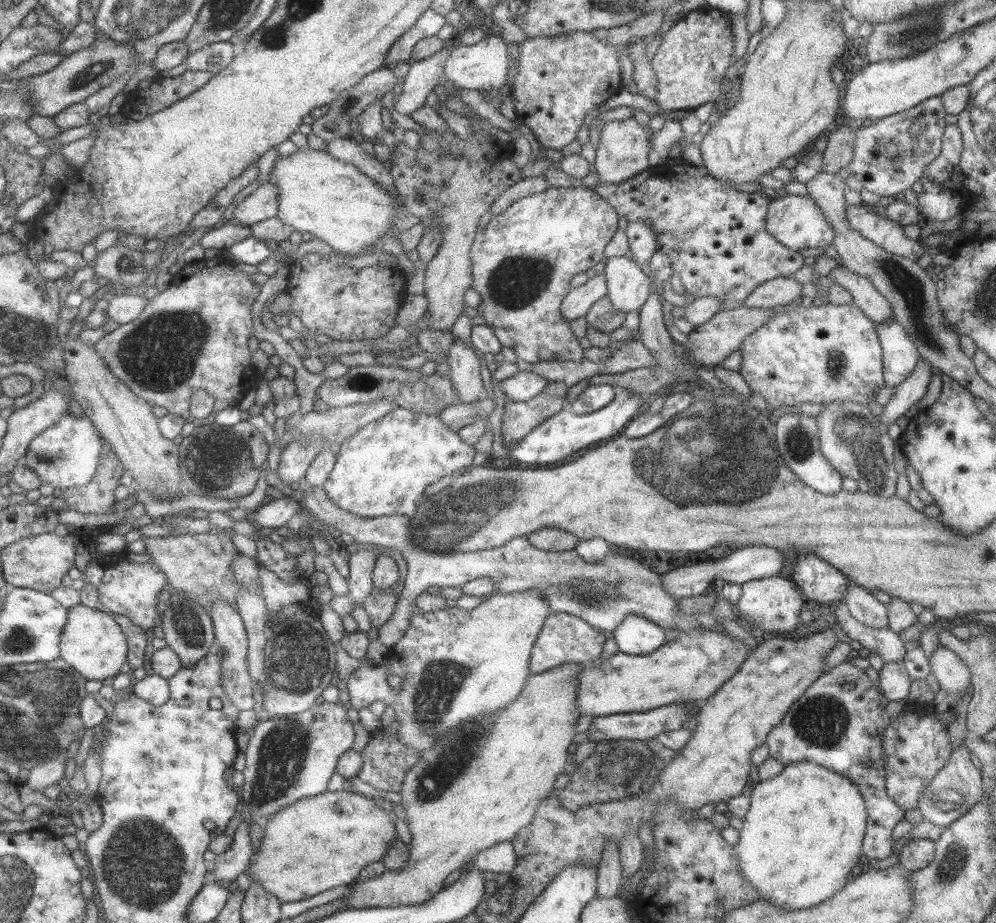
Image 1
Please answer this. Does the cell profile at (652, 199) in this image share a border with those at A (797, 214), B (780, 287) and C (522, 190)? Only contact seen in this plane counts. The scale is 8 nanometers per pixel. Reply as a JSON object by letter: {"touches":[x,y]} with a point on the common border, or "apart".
{"A":{"touches":[771,235]},"B":{"touches":[762,282]},"C":"apart"}

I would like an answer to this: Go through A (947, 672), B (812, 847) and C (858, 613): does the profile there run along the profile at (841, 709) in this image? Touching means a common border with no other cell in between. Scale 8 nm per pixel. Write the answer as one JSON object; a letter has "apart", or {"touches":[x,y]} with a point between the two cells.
{"A":"apart","B":{"touches":[850,781]},"C":"apart"}

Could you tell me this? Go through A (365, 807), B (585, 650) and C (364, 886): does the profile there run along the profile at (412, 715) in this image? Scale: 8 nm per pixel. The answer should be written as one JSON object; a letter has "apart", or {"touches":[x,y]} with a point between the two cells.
{"A":"apart","B":{"touches":[533,642]},"C":{"touches":[475,716]}}

